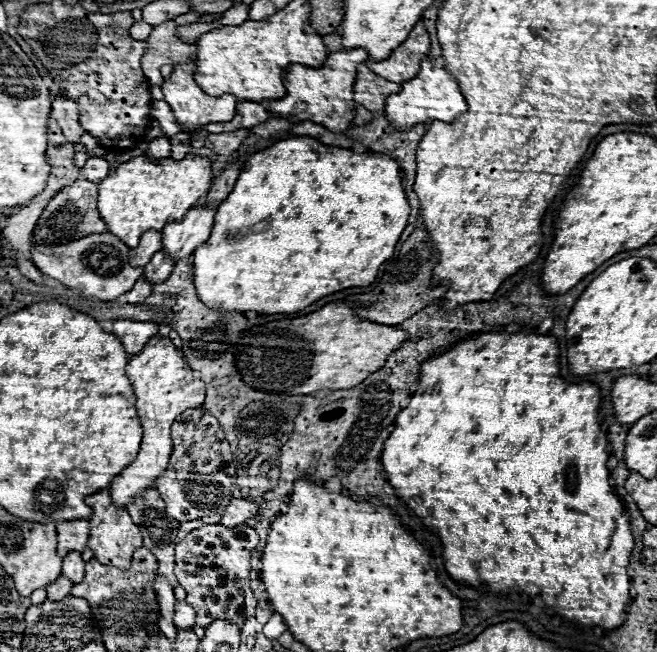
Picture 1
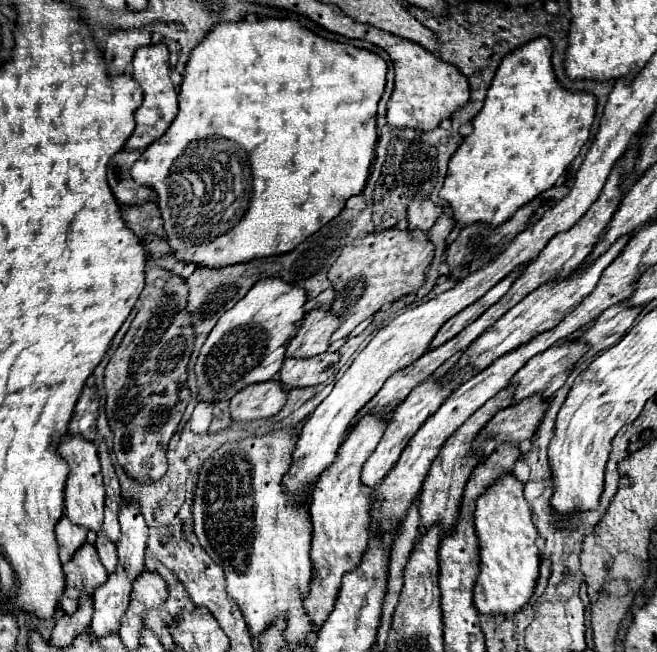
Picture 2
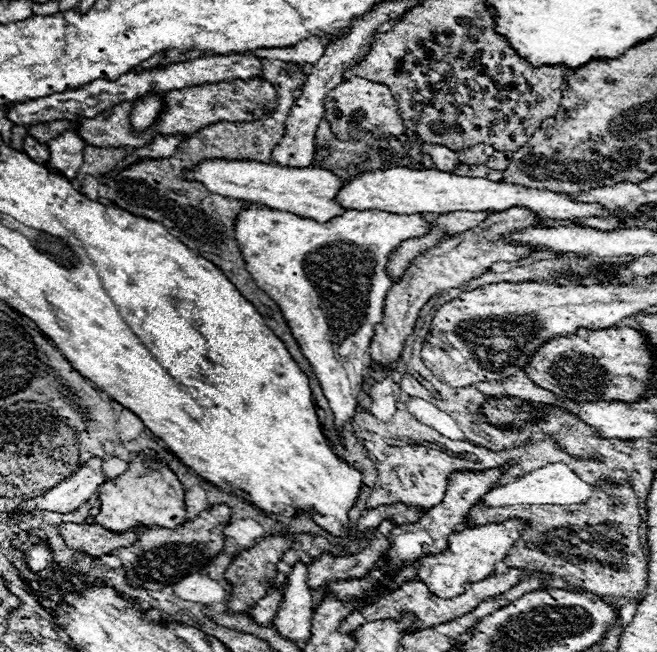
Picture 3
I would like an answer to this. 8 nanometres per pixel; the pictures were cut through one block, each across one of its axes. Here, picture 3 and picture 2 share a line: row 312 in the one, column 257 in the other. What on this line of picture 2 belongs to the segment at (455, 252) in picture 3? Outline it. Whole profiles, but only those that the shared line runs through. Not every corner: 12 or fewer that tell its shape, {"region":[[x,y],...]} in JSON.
{"region":[[276,380],[242,388],[230,400],[232,420],[274,416],[288,392]]}

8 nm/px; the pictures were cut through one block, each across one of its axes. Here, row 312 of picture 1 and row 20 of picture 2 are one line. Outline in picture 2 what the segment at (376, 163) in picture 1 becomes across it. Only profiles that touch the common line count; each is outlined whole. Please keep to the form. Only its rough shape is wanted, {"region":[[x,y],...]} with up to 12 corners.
{"region":[[222,22],[130,176],[172,256],[296,248],[364,190],[386,62]]}

